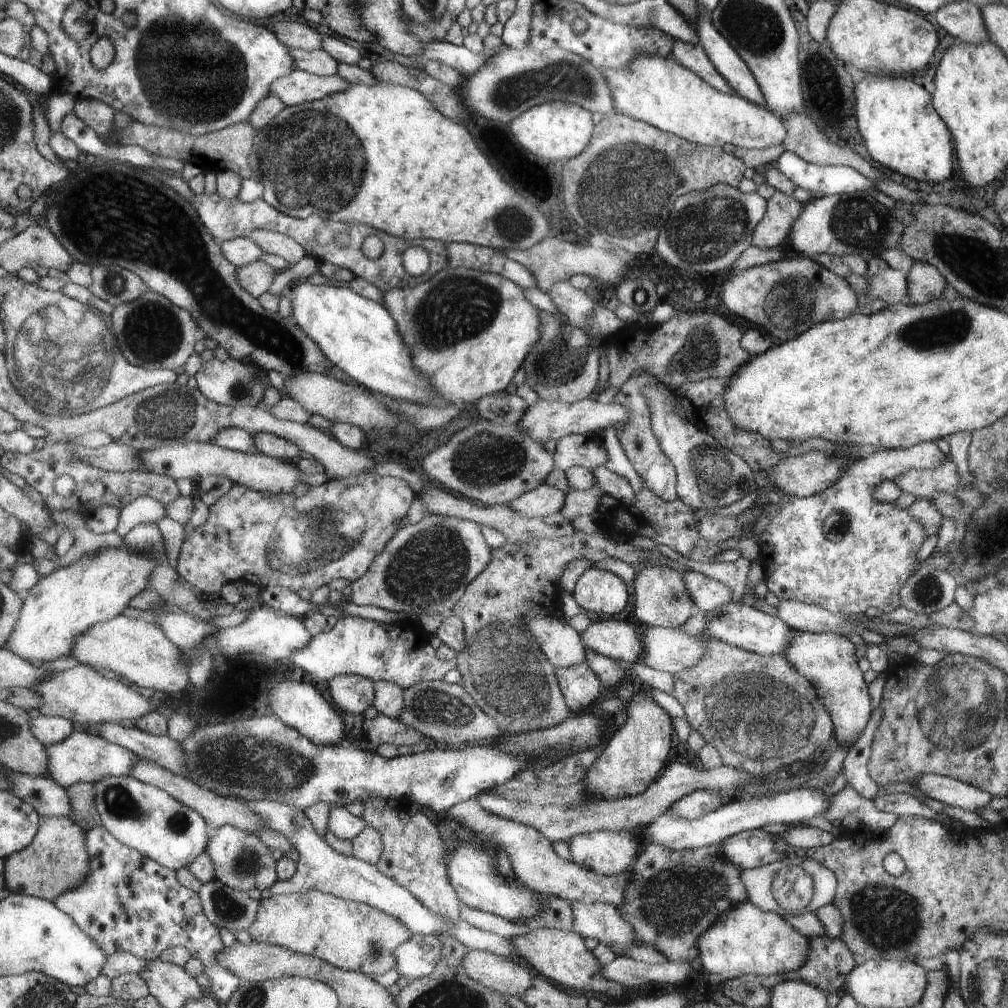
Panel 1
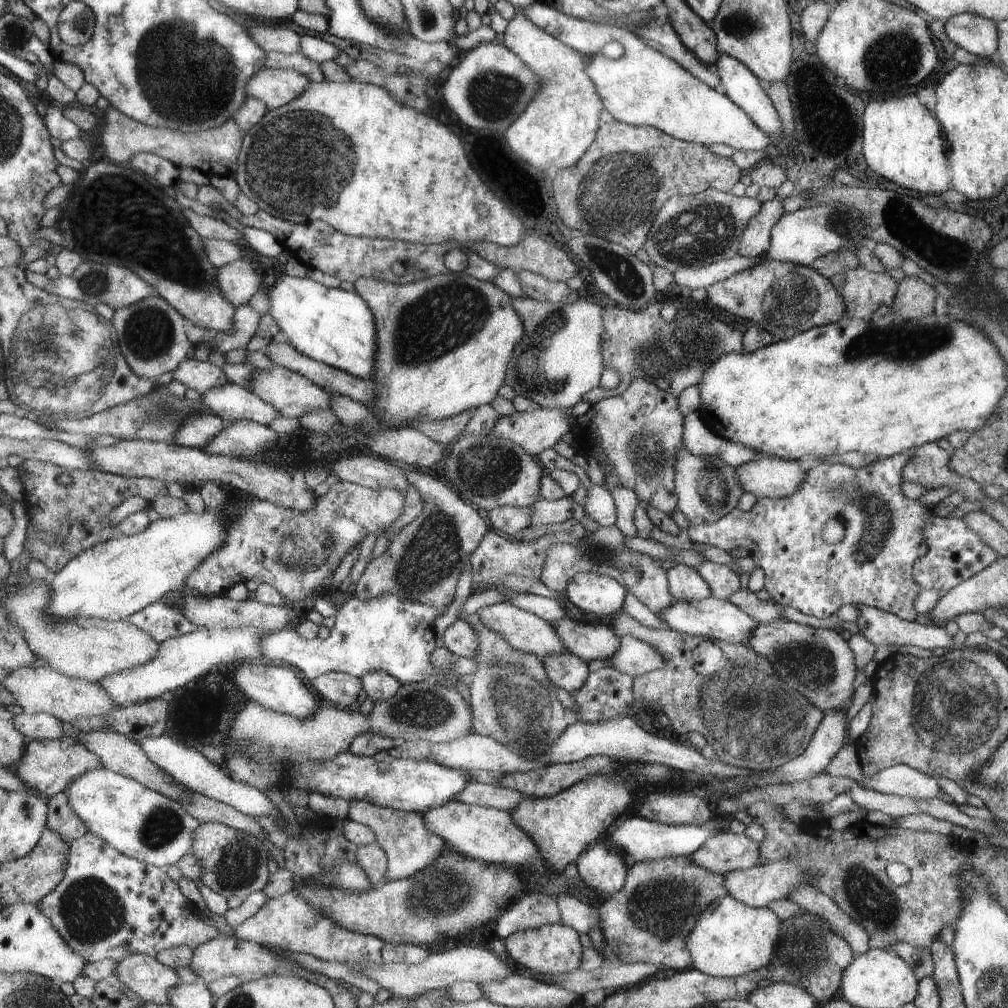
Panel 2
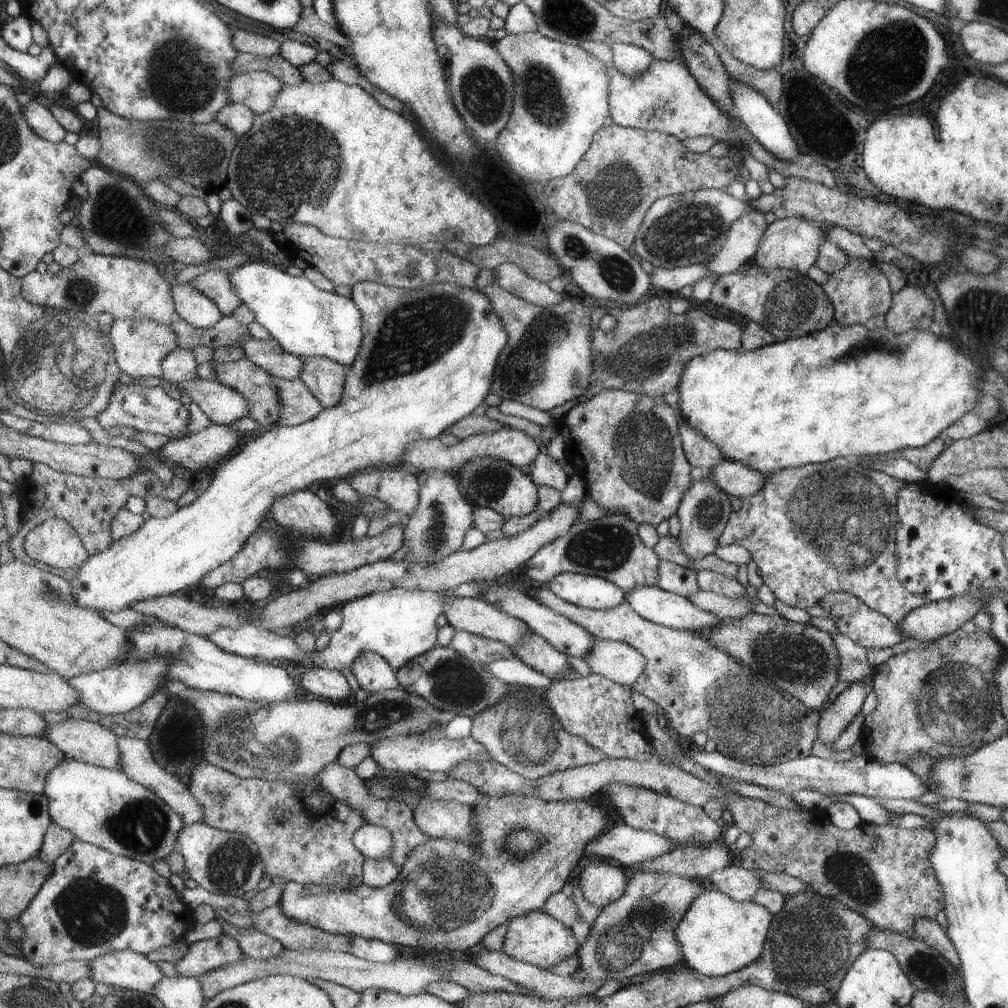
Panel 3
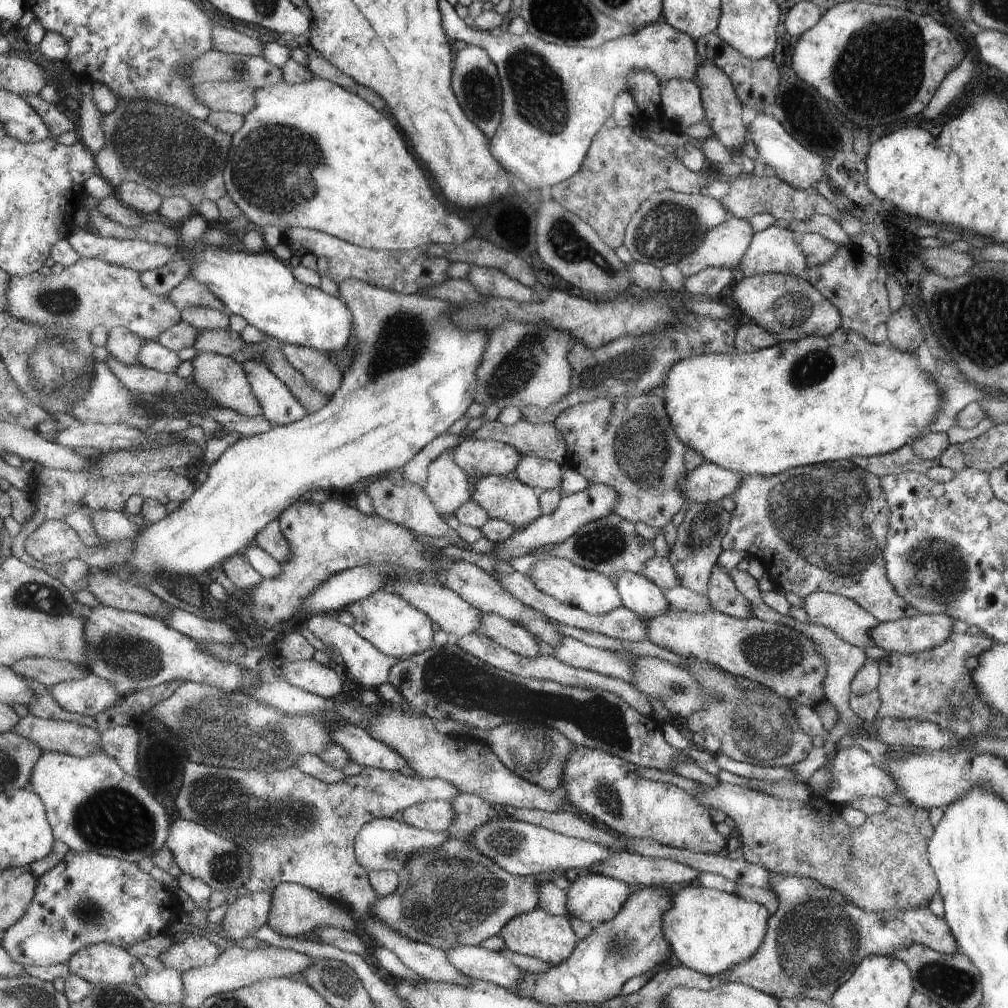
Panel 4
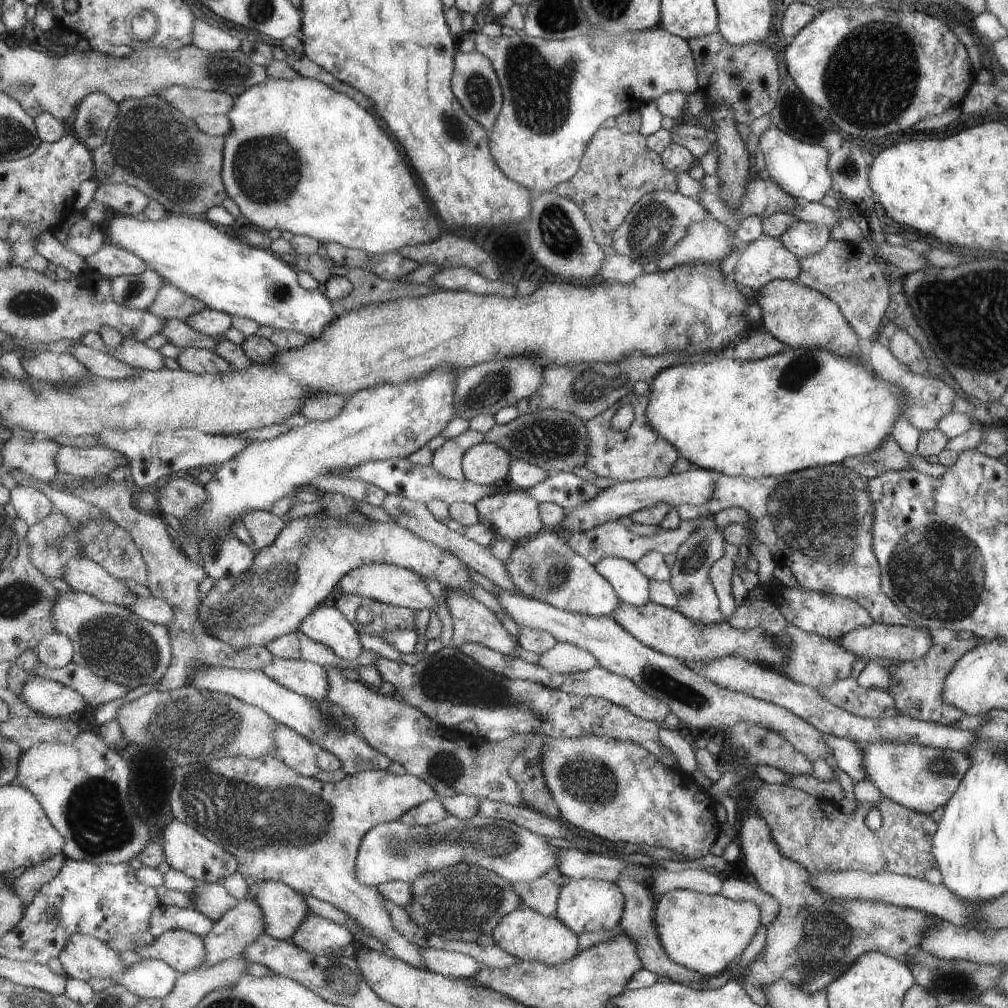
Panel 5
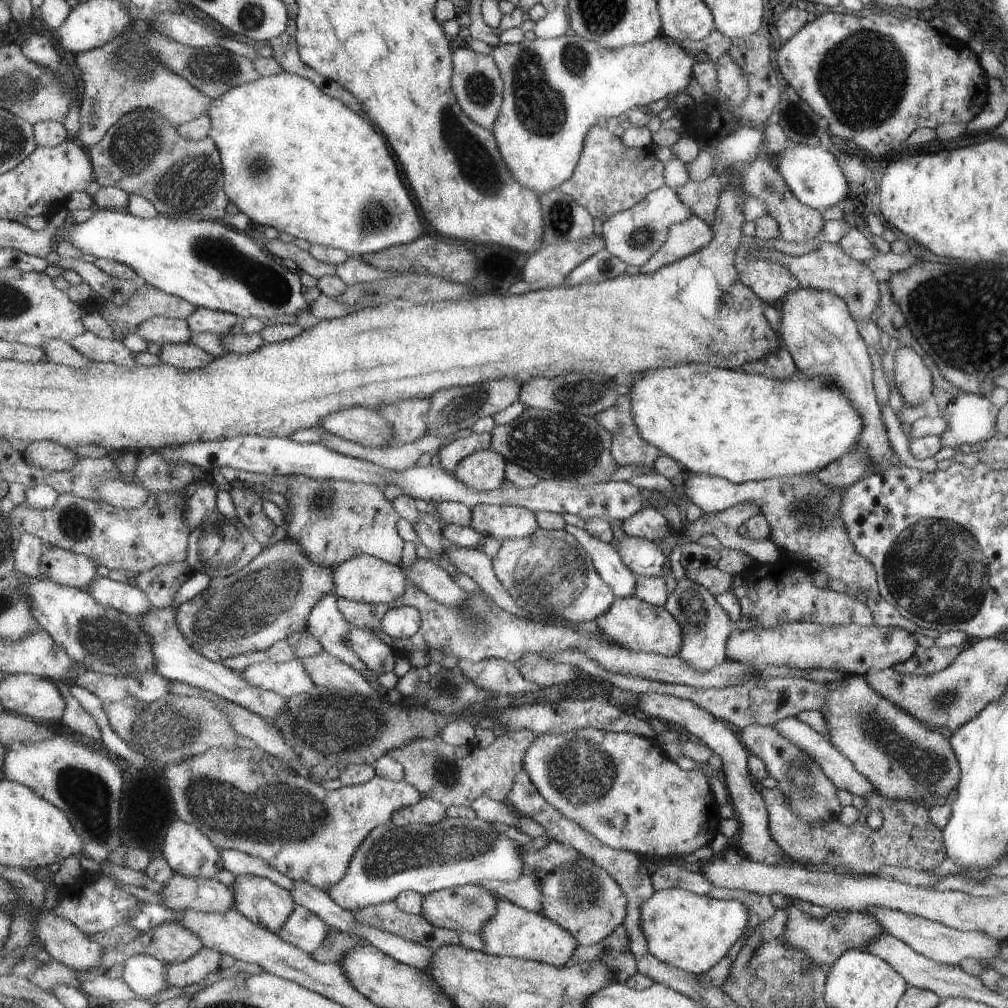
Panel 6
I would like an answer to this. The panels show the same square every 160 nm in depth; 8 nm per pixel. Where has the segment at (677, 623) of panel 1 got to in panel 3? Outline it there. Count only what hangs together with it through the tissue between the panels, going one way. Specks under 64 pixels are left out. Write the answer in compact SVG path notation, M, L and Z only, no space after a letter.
M623 514L603 515L594 521L573 524L568 532L542 546L519 569L517 576L533 585L544 585L559 573L581 573L607 579L625 593L635 585L655 585L660 559L637 535L637 524Z

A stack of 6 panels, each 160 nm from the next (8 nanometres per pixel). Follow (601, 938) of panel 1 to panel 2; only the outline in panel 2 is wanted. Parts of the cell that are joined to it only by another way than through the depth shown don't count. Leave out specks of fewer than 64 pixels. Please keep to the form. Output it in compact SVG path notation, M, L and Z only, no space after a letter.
M559 893L554 899L559 909L560 923L576 930L579 935L587 933L596 923L598 910L589 902L581 902L579 898L567 893Z

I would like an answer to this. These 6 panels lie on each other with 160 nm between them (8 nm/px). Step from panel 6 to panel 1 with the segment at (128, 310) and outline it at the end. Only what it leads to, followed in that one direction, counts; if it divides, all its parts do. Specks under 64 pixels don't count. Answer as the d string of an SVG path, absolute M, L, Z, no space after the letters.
M254 260L245 266L237 267L237 278L243 289L259 298L270 290L278 272L273 266L261 260Z

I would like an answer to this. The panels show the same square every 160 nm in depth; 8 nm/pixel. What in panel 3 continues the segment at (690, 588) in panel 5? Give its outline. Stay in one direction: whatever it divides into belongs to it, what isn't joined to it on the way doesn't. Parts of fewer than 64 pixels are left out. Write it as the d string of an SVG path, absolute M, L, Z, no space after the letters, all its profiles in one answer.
M707 476L701 482L692 481L690 483L688 490L682 497L679 508L676 510L680 528L677 536L675 536L681 552L689 561L697 561L707 557L719 545L720 534L724 532L728 517L732 514L729 497L728 494L717 488L716 484L712 483Z

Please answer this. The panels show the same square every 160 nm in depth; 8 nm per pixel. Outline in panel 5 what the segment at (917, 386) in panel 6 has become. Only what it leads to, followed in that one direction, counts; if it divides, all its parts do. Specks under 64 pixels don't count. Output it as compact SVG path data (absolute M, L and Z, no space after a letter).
M897 329L889 339L888 349L901 364L904 364L916 375L927 374L927 362L925 362L925 358L923 358L923 354L921 354L912 335Z

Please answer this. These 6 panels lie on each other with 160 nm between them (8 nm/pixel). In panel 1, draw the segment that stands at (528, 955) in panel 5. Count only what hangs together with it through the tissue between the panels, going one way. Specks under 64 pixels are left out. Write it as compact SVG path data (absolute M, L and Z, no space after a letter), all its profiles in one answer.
M541 927L531 929L524 935L517 935L513 938L512 945L516 954L522 957L524 964L533 967L539 974L543 974L547 980L563 986L563 988L583 989L583 992L601 992L608 997L619 998L623 994L624 986L616 982L605 980L600 975L602 967L597 959L591 954L591 951L584 946L583 938L580 934L571 931L562 931L561 929L550 929Z

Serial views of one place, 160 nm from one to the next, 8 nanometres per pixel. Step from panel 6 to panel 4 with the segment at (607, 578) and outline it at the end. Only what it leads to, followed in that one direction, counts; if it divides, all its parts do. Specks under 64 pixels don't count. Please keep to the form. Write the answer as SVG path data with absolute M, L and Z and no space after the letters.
M619 571L613 582L623 606L641 618L661 614L670 608L660 587L639 573Z

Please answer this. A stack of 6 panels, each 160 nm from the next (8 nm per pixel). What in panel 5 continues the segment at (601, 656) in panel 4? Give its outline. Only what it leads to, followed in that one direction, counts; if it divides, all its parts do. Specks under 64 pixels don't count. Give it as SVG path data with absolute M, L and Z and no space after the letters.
M556 643L553 648L541 653L536 665L551 674L580 673L598 666L592 654L565 643Z

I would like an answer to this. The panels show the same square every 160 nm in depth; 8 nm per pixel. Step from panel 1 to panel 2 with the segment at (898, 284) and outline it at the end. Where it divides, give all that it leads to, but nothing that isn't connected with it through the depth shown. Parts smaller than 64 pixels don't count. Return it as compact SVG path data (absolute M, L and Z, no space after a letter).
M861 265L844 273L844 281L839 287L841 298L844 299L845 317L855 317L865 322L869 314L881 304L888 307L896 296L897 282L885 273L872 273Z

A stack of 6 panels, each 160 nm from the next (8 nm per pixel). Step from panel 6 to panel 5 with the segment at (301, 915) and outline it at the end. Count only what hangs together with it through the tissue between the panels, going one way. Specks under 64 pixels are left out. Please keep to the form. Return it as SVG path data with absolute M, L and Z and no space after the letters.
M309 913L298 931L292 936L293 944L312 953L330 953L349 944L356 944L354 934L332 920Z

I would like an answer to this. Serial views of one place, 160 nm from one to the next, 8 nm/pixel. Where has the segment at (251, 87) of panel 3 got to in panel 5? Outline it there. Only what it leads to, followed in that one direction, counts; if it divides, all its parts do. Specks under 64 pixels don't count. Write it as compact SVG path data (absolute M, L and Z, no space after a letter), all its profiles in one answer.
M185 85L167 87L155 95L169 101L192 119L203 115L226 115L237 98L223 91L204 91Z

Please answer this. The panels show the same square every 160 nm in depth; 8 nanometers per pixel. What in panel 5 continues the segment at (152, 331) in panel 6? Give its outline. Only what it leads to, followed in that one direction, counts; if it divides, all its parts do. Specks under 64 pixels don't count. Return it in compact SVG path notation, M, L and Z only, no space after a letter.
M167 319L160 333L169 339L169 343L181 349L193 346L198 349L216 350L214 336L195 330L187 321L181 319Z

